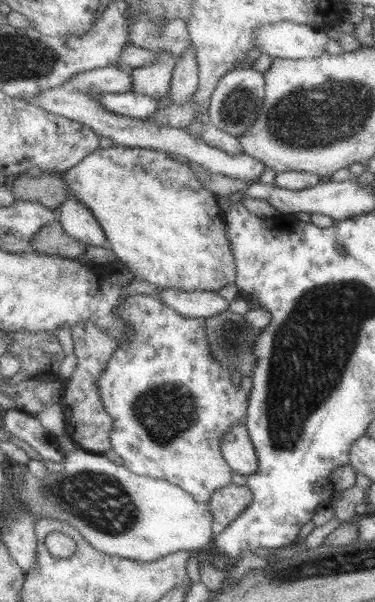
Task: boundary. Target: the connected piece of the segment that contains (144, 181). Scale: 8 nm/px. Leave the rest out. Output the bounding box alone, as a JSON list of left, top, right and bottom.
[63,144,237,292]

